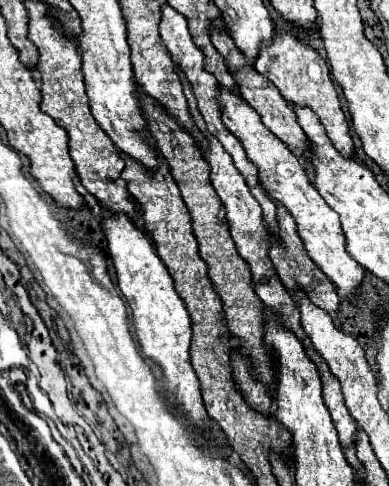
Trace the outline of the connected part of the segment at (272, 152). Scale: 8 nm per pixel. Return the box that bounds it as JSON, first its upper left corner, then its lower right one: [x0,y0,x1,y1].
[219,89,365,301]

